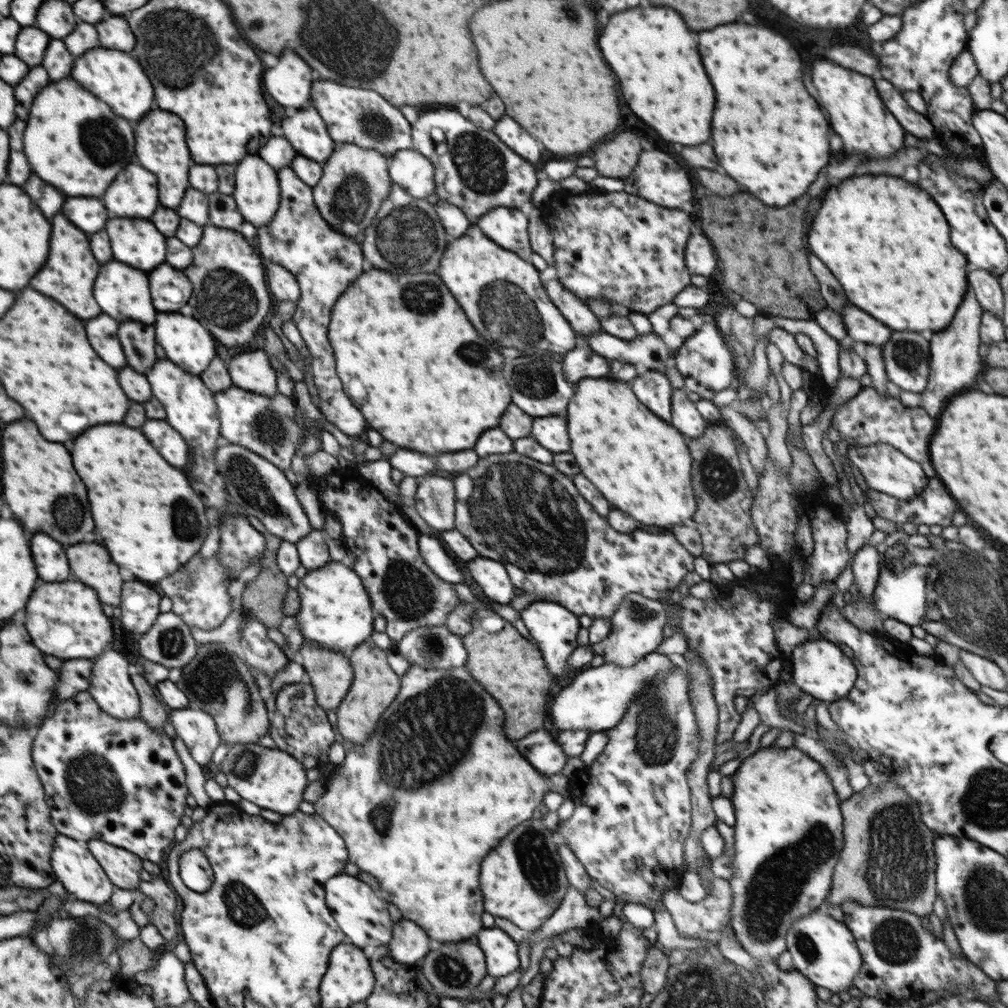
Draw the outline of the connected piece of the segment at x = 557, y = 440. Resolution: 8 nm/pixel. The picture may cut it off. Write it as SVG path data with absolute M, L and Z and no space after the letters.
M560 415L534 418L530 435L553 454L570 450L566 420Z

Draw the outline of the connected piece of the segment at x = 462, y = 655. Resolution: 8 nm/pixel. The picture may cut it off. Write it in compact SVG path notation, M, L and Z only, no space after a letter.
M445 625L418 626L407 632L395 648L409 664L448 670L466 664L466 650L462 644L462 636L452 634Z

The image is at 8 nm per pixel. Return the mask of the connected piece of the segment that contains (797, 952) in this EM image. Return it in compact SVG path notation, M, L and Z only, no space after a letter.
M825 909L812 910L810 914L798 918L788 929L786 944L794 968L816 987L822 986L832 993L852 988L852 980L862 968L862 955L852 931L845 922L834 919Z

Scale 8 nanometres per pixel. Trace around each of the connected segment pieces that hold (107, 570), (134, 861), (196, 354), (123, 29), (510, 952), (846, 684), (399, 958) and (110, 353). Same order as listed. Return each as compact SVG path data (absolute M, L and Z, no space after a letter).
M76 544L68 548L68 560L72 560L72 572L82 584L96 588L100 600L110 606L120 606L122 576L118 566L110 560L110 554L100 544Z
M94 839L87 841L87 847L94 858L100 862L111 884L124 890L138 889L138 876L142 870L142 859L128 849L118 848L107 841Z
M160 312L156 319L156 337L168 360L196 375L202 374L216 356L214 338L194 318L176 312Z
M110 18L104 22L98 22L94 26L100 36L100 46L102 48L112 48L120 52L130 52L134 48L134 34L128 28L128 22L124 18Z
M483 927L474 940L485 954L488 976L498 978L519 969L519 944L499 927Z
M810 640L794 648L790 656L792 663L792 681L800 689L818 700L831 703L846 698L857 679L857 670L853 660L842 653L838 644L826 640Z
M403 918L393 924L392 939L387 946L392 960L400 964L415 965L428 954L433 944L424 928Z
M100 314L86 322L86 334L94 352L112 368L126 366L122 346L118 342L118 322L106 314Z

